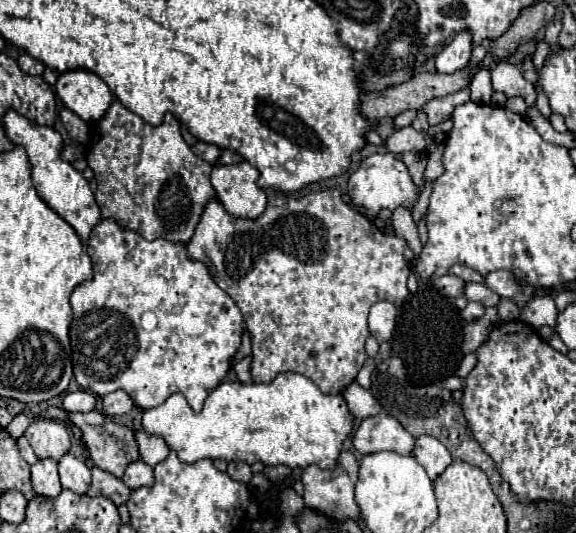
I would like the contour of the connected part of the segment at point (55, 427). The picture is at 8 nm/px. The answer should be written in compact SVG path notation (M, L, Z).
M36 420L26 428L24 436L34 448L38 458L60 460L70 448L70 434L66 424L62 422Z

